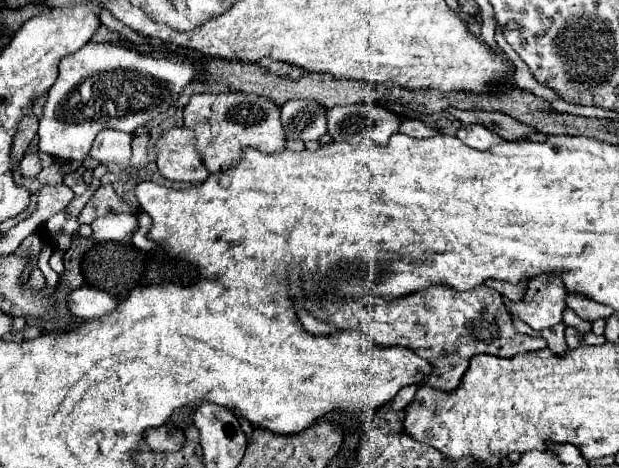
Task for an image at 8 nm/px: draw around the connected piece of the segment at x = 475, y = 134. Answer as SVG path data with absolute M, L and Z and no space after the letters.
M479 124L461 126L457 130L457 138L461 142L465 142L467 146L477 148L477 150L487 150L487 148L499 144L499 136L493 134L493 132L489 132L485 126L479 126Z

